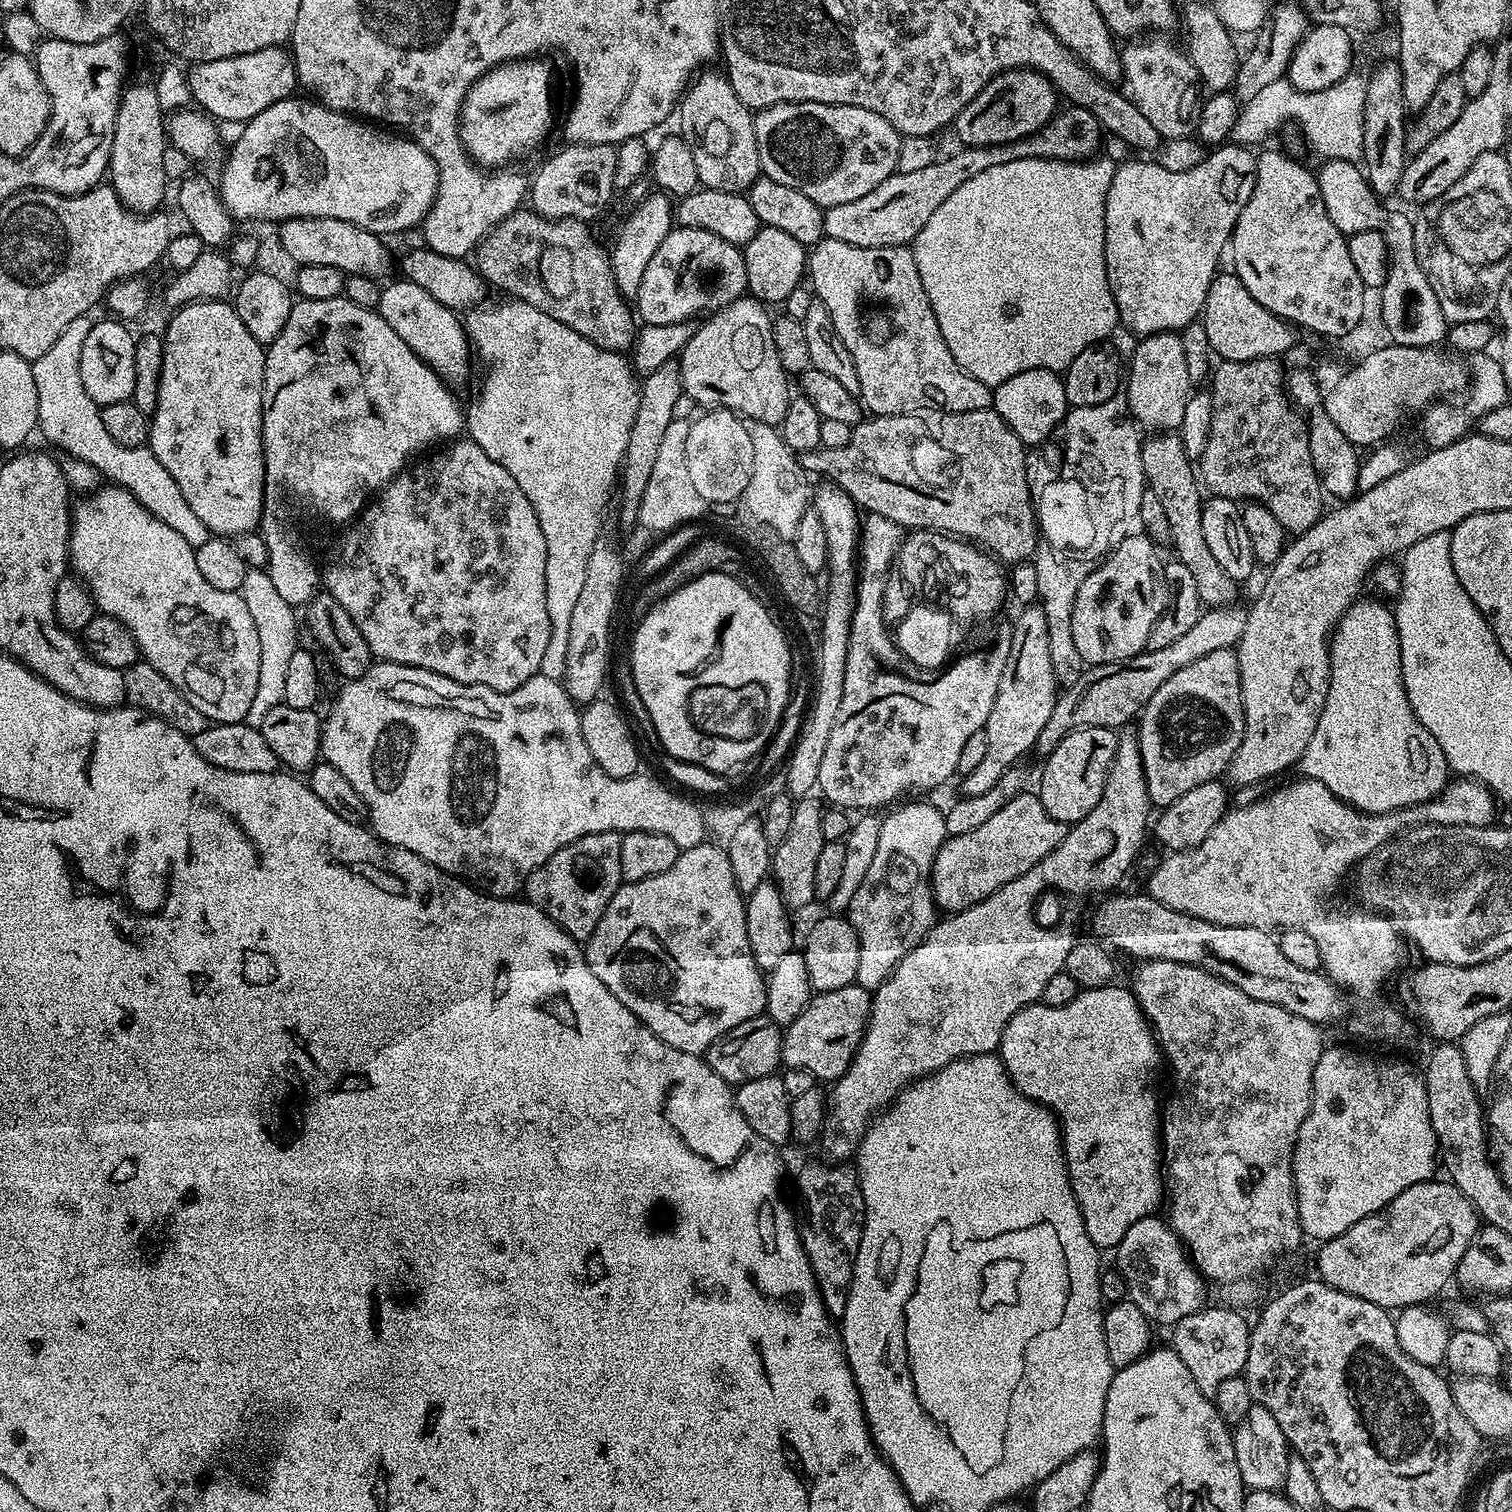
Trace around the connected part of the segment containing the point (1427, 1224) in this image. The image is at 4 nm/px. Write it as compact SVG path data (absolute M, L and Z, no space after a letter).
M1444 1178L1423 1180L1402 1190L1382 1210L1354 1222L1350 1230L1323 1241L1316 1260L1317 1273L1324 1283L1366 1298L1379 1308L1424 1306L1447 1286L1448 1280L1450 1284L1462 1254L1481 1227L1476 1208L1462 1190Z

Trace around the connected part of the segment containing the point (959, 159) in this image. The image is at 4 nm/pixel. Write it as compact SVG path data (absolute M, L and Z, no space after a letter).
M1068 106L1068 109L1057 111L1056 115L1043 124L1034 134L1021 140L1006 142L996 146L961 147L961 152L953 156L938 158L923 170L909 172L895 171L886 182L878 182L870 194L854 198L854 202L842 202L842 206L830 206L824 209L824 236L829 240L850 242L850 246L863 248L899 248L911 245L917 234L930 222L934 210L962 186L974 174L1002 166L1002 162L1014 162L1022 158L1037 156L1043 160L1057 162L1087 162L1097 155L1096 139L1102 136L1098 118L1090 110Z

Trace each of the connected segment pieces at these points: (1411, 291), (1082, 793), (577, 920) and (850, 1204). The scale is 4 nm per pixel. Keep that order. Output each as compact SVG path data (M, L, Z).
M1393 208L1387 209L1379 231L1386 242L1388 254L1387 278L1382 287L1382 312L1391 341L1398 345L1414 347L1433 347L1438 341L1445 341L1450 325L1442 314L1442 308L1433 287L1430 286L1428 275L1418 262L1413 217Z
M1079 728L1058 746L1043 761L1044 769L1040 772L1040 789L1038 795L1046 814L1066 826L1077 824L1094 806L1098 806L1098 798L1102 798L1104 783L1116 753L1118 736L1110 728Z
M599 832L578 838L558 850L534 874L526 885L526 898L543 910L570 938L587 942L598 926L598 918L606 914L610 898L622 883L621 833Z
M840 1162L827 1163L808 1164L796 1176L796 1192L800 1195L798 1227L824 1309L829 1316L840 1318L846 1310L854 1278L854 1262L864 1233L864 1203L860 1179L855 1171Z

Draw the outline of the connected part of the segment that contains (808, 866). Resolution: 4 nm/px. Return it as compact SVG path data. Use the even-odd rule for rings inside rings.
M815 795L799 797L792 805L792 817L790 827L786 830L786 838L782 838L782 842L774 846L770 876L789 909L804 908L816 900L814 862L818 862L818 853L822 851L825 842L822 834L822 818L825 811L825 805Z

